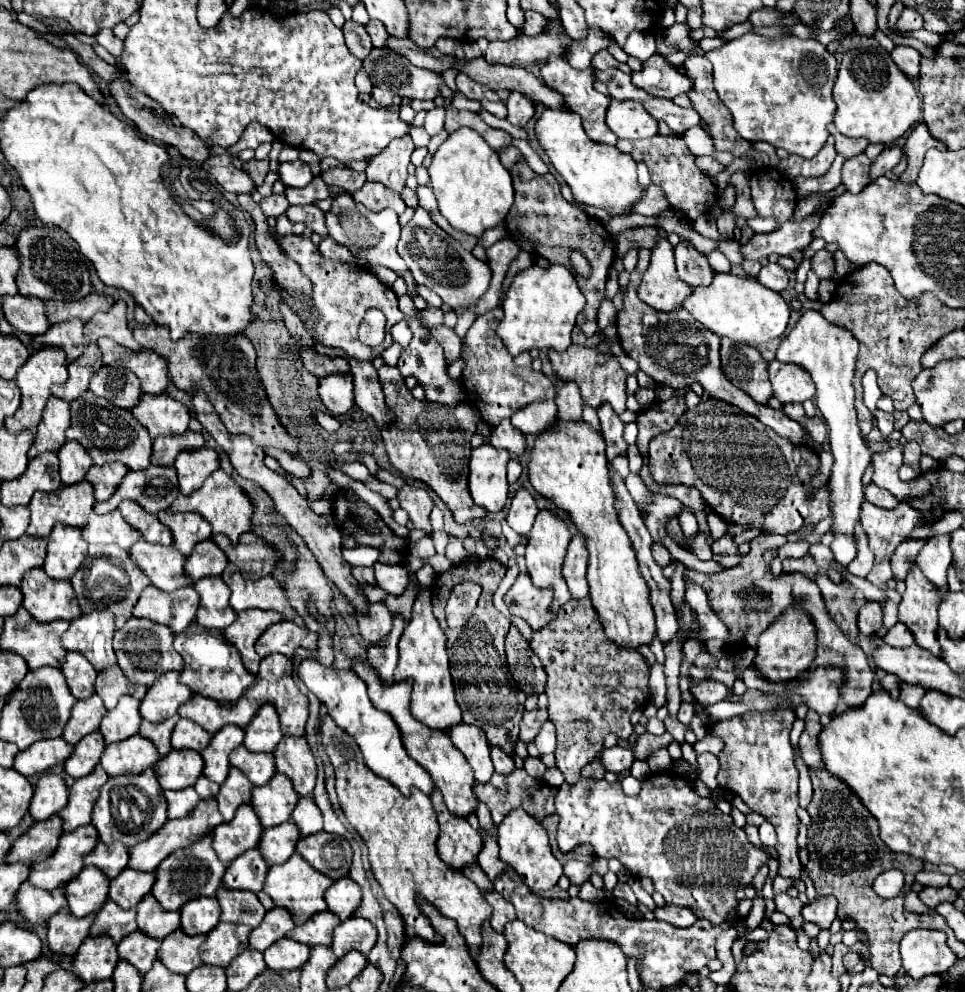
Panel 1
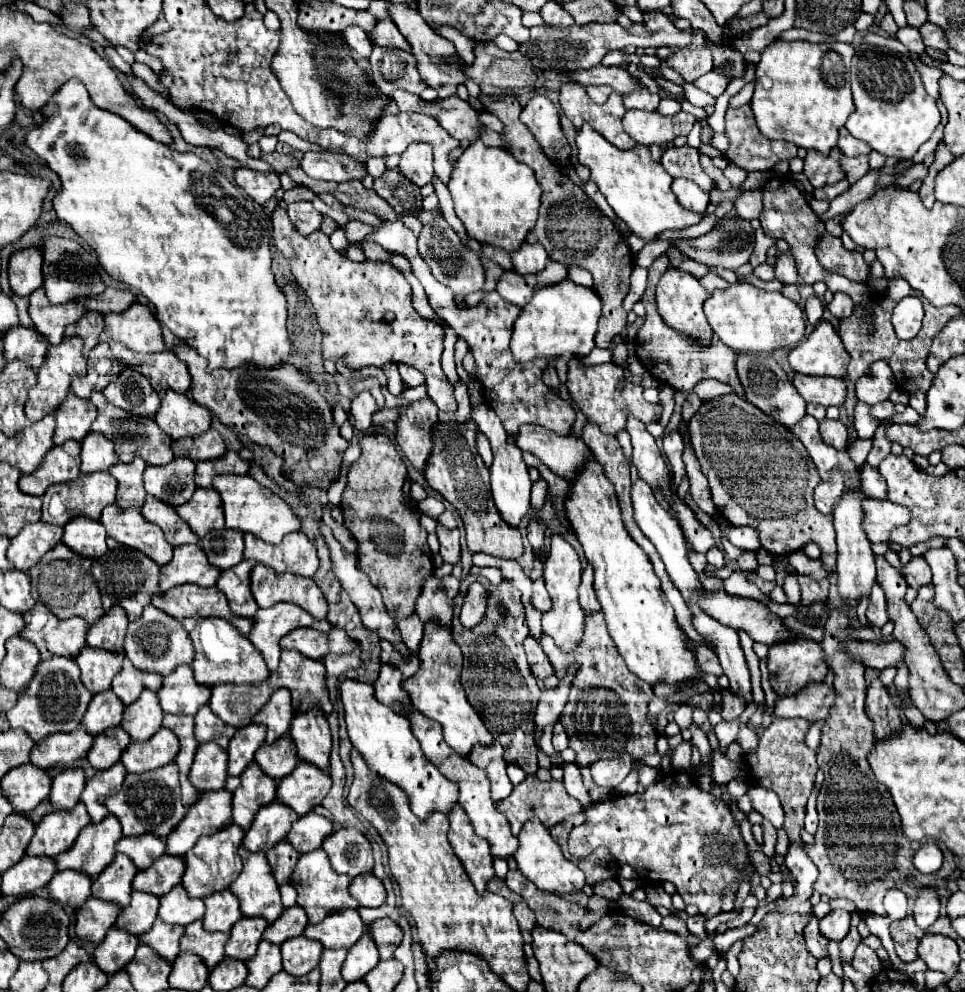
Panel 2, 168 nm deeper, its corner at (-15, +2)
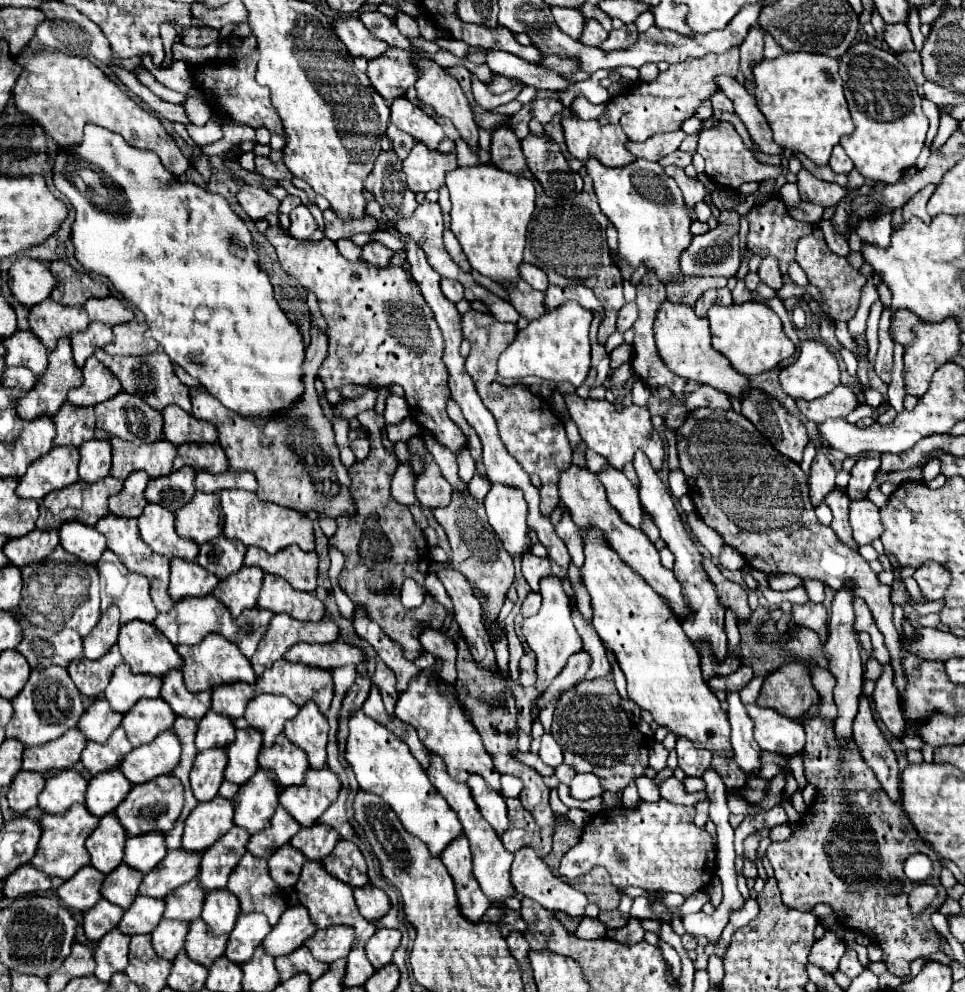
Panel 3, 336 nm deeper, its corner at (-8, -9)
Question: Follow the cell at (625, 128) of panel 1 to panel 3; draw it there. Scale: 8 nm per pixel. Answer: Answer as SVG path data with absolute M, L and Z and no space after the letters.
M670 131L670 133L656 133L654 137L648 137L642 143L636 141L628 141L626 147L628 151L638 157L638 159L648 159L648 161L660 161L662 157L666 157L668 153L674 153L682 139L686 137L684 131Z

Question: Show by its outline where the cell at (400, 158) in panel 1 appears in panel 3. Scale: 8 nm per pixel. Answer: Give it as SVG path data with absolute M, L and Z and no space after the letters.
M416 143L410 155L402 161L406 185L410 191L436 191L444 185L444 173L456 167L456 153L440 153L428 149L424 143Z

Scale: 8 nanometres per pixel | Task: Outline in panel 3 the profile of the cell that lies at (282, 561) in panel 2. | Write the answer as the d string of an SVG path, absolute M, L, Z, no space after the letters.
M290 545L276 555L268 555L260 547L248 547L244 563L260 563L264 573L284 577L294 589L314 591L318 577L318 555L314 551L300 551L298 545Z

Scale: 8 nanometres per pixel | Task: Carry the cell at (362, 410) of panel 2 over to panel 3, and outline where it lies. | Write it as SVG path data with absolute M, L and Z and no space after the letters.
M358 437L352 441L352 451L356 453L356 459L362 461L364 457L368 457L368 451L370 451L370 443L368 443L368 437Z

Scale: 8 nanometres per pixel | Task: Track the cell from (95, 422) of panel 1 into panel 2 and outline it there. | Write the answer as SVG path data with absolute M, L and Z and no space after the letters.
M93 394L91 396L91 402L97 406L97 418L95 418L91 430L101 432L101 434L105 434L107 438L113 440L115 452L117 452L117 456L119 456L121 462L133 462L135 456L141 456L151 466L163 466L163 464L169 464L173 460L173 454L171 454L173 438L167 436L157 426L157 422L153 418L137 418L137 416L131 416L125 410L115 408L113 404L109 404L103 394Z

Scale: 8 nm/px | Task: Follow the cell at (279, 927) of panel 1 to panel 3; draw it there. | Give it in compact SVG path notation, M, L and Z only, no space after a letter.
M294 905L284 911L276 927L268 933L264 939L262 947L268 955L278 957L278 955L288 955L294 949L302 947L308 937L314 933L314 925L310 923L310 915L302 905Z

